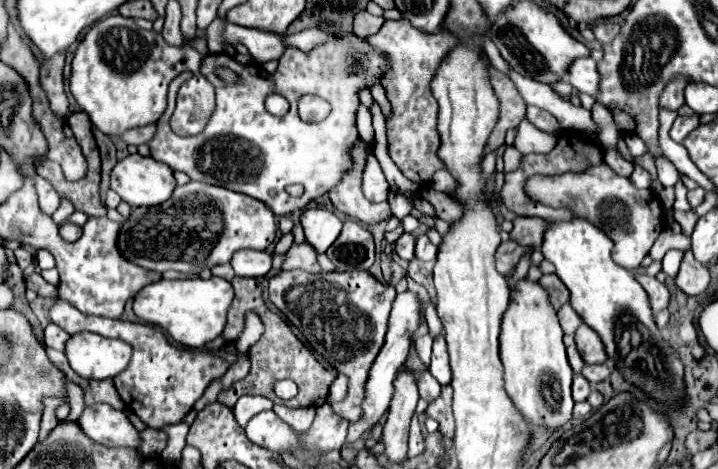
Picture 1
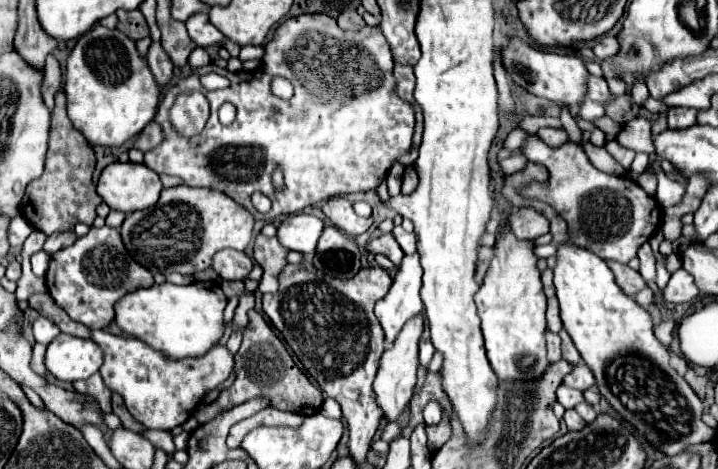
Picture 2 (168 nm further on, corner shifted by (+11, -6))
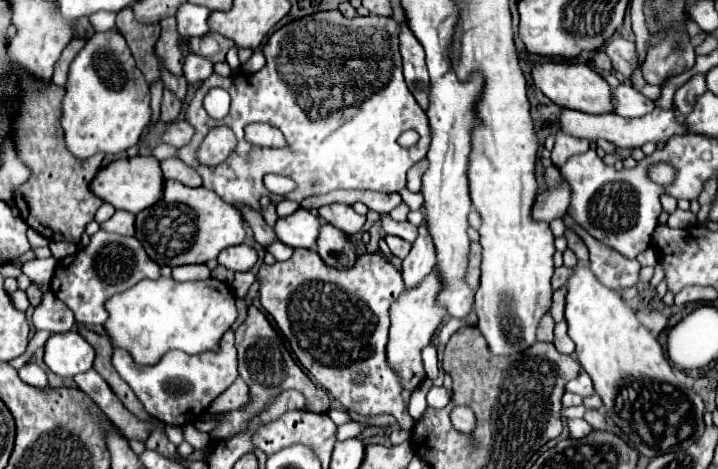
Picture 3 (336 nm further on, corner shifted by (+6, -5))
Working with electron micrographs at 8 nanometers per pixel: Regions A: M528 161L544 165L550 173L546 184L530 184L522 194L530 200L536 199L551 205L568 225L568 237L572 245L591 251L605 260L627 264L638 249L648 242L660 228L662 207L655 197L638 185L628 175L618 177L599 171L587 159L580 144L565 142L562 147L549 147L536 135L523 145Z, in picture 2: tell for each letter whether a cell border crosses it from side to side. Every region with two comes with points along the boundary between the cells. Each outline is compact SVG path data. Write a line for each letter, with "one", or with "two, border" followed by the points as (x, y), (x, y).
A: one

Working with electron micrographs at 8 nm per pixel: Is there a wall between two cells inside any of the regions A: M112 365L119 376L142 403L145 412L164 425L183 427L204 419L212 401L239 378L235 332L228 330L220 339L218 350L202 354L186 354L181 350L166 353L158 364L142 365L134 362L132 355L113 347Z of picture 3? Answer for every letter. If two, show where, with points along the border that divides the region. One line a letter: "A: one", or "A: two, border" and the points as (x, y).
A: one

